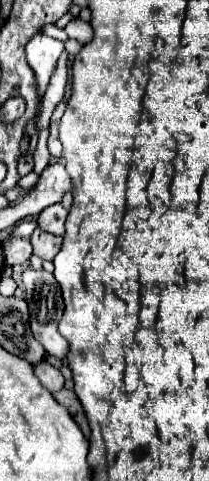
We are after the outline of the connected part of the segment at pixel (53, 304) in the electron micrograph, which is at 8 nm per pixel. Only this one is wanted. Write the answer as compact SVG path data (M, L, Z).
M27 269L21 275L25 285L25 301L31 313L31 331L35 339L45 347L49 355L63 359L69 351L67 341L57 331L57 323L61 321L63 313L63 299L61 289L55 277L47 271Z

